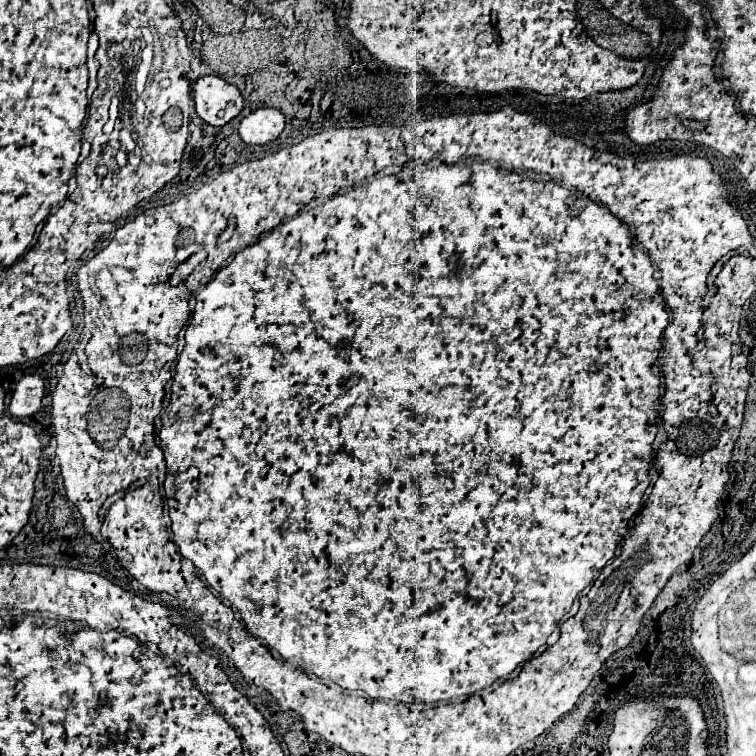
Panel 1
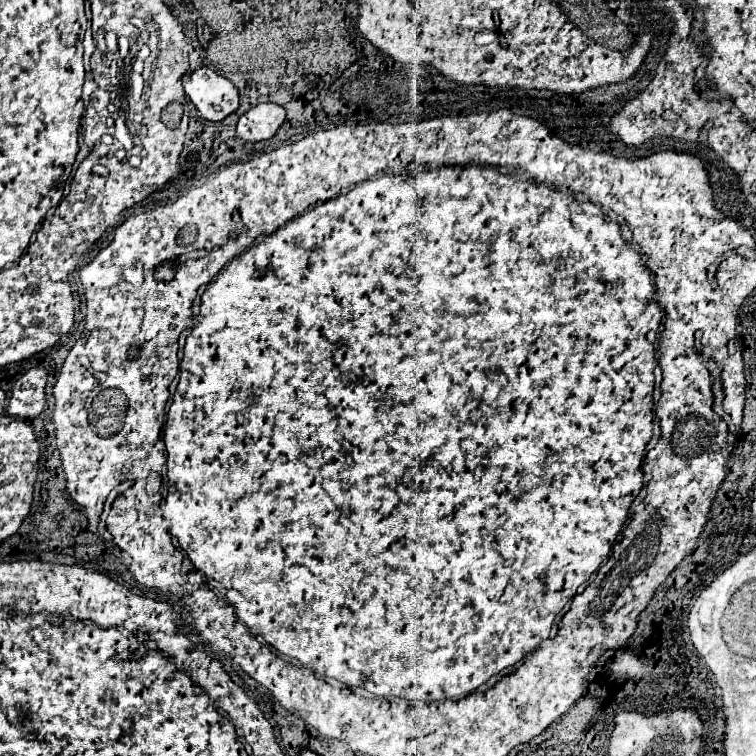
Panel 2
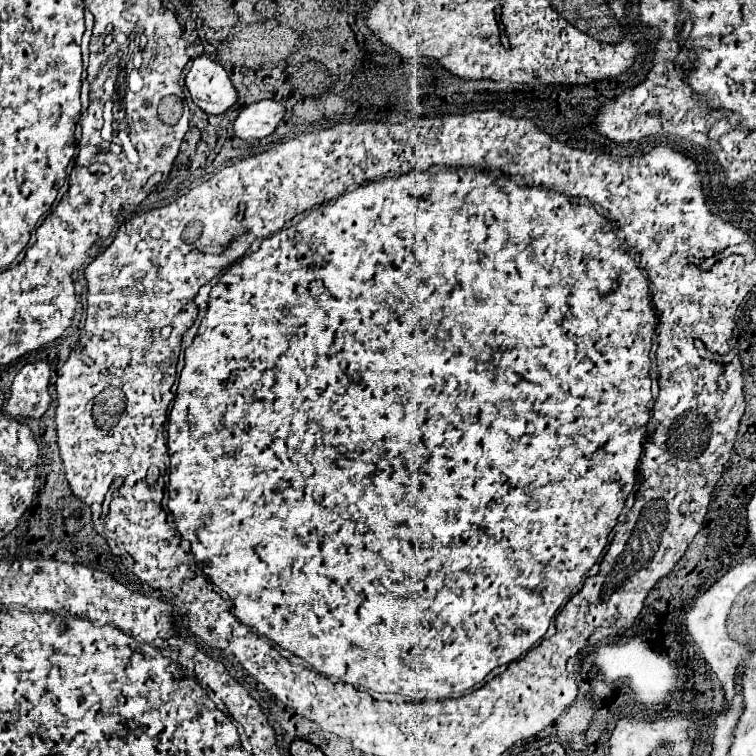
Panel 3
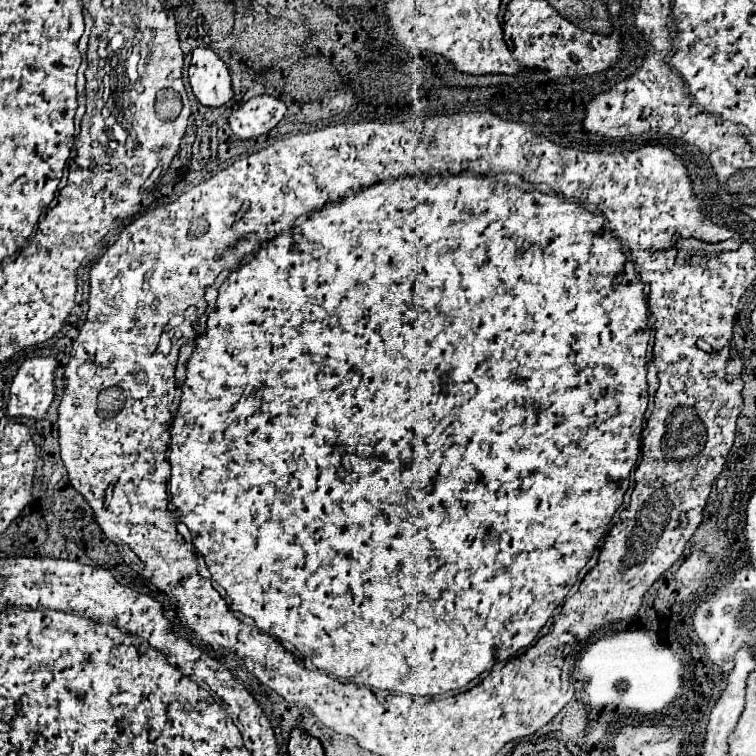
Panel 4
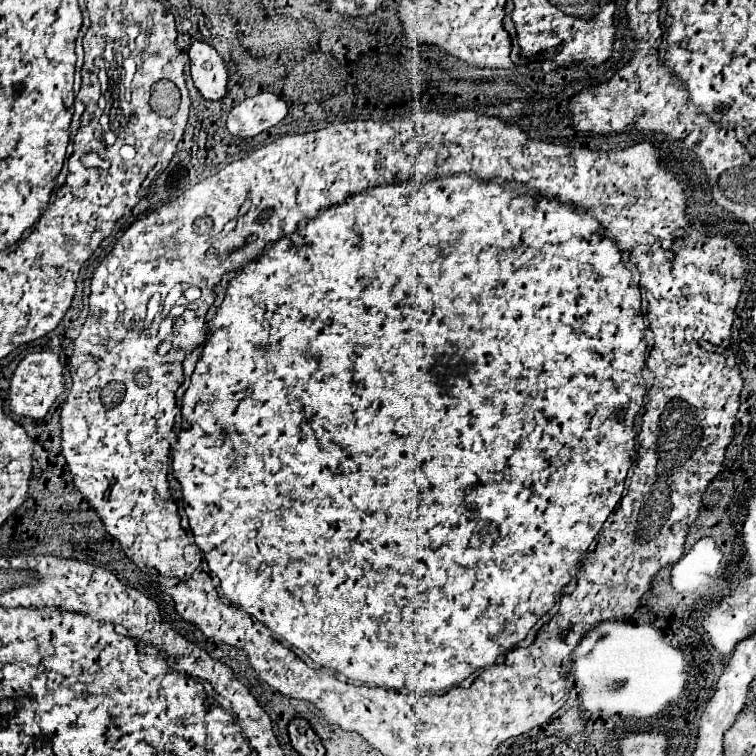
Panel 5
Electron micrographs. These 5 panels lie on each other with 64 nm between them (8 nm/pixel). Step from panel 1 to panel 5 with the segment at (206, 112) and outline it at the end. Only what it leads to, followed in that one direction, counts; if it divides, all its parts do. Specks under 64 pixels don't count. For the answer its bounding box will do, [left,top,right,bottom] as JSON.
[188,42,228,100]

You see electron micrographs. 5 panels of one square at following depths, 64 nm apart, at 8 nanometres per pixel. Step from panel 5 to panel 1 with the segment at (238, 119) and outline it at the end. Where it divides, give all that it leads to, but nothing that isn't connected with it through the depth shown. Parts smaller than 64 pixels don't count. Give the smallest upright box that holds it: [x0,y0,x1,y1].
[240,108,284,144]

